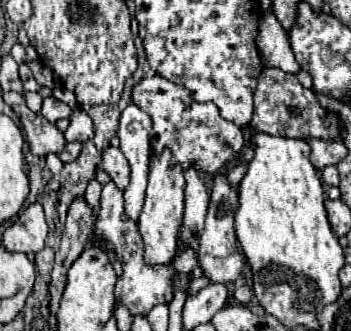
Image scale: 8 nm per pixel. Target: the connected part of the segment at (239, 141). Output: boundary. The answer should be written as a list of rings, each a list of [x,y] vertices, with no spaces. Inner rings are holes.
[[[161,75],[145,77],[139,85],[135,85],[133,103],[145,109],[153,119],[151,151],[161,153],[169,147],[173,153],[173,163],[179,163],[183,169],[193,165],[203,173],[215,173],[223,163],[237,159],[245,145],[243,131],[235,123],[225,121],[215,103],[193,101],[183,85],[165,81]]]

